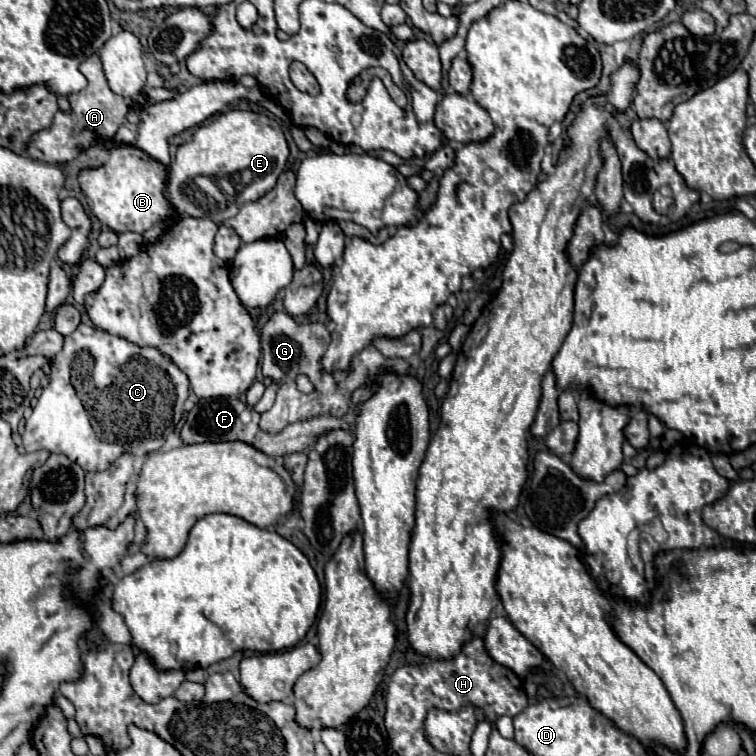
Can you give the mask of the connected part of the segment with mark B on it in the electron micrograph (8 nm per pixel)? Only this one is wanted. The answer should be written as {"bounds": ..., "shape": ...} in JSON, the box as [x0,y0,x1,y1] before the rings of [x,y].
{"bounds":[79,144,169,232],"shape":[[[113,144],[109,148],[109,160],[99,168],[81,168],[79,186],[89,200],[91,212],[115,232],[145,232],[153,224],[161,222],[169,214],[169,202],[165,198],[167,168],[155,162],[149,154],[131,144]]]}

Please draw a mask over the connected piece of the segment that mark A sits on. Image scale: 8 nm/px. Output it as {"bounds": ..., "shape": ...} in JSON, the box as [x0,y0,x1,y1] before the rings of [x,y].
{"bounds":[27,54,127,164],"shape":[[[91,54],[81,66],[81,74],[89,80],[89,86],[81,92],[69,94],[71,110],[63,112],[59,110],[51,122],[49,128],[37,132],[27,148],[27,152],[43,162],[49,164],[67,164],[79,156],[79,152],[89,150],[93,146],[99,146],[101,140],[111,140],[121,124],[127,122],[127,100],[123,96],[117,96],[109,90],[107,80],[103,76],[101,60],[97,54]]]}

